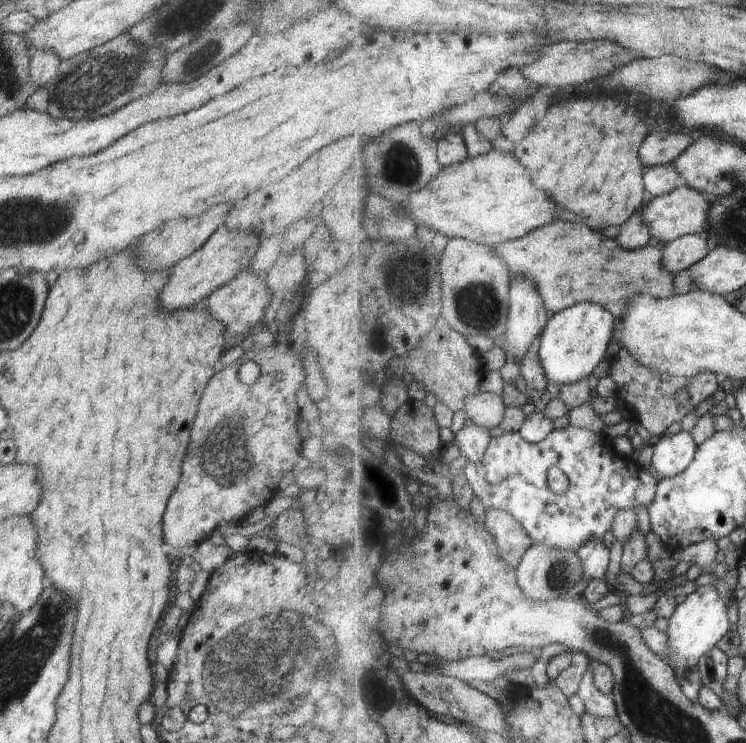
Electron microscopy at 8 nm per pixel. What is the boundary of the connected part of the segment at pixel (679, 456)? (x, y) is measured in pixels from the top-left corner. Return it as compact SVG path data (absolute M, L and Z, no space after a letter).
M692 432L666 436L654 446L651 471L660 478L675 478L683 474L694 462L699 445Z

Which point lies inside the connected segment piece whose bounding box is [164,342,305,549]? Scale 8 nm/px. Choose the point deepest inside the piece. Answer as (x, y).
(250, 429)

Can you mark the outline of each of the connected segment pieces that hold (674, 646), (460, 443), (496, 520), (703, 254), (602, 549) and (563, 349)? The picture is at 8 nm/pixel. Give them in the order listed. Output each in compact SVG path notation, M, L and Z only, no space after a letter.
M702 586L688 596L684 603L680 603L678 609L669 620L667 636L669 637L670 657L674 663L680 680L693 676L694 670L700 665L701 659L717 648L718 642L730 632L730 618L728 610L729 598L720 598L715 587Z
M468 423L456 435L456 444L469 463L482 463L487 458L494 432L485 427Z
M493 508L487 511L485 528L493 535L502 559L517 570L530 548L534 546L522 524L505 511Z
M701 235L684 236L666 245L663 266L672 275L676 275L705 260L711 254L712 248L709 240Z
M593 539L582 548L579 556L584 566L583 586L595 579L604 579L610 568L610 548L603 540Z
M584 302L582 305L553 314L549 325L546 326L544 333L541 335L541 346L539 349L546 377L552 383L562 386L576 384L583 378L592 376L596 372L596 368L605 361L604 356L606 356L606 352L610 348L610 342L616 336L615 322L617 320L618 318L614 317L613 313L610 313L607 309L604 309L604 306L592 302Z

